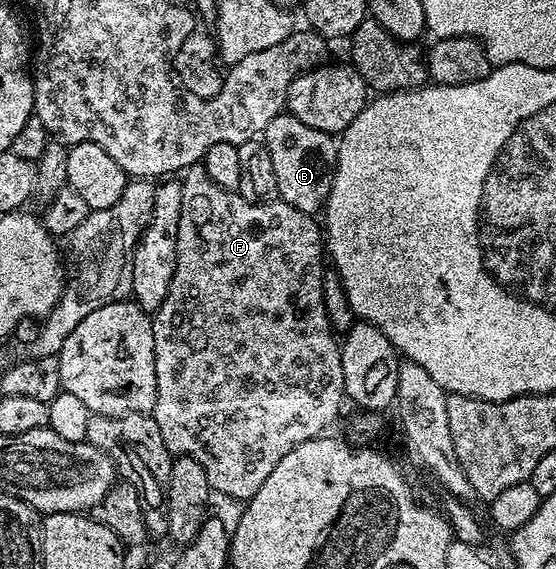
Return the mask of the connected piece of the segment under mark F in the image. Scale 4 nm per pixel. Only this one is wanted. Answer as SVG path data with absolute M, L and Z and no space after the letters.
M198 164L190 166L184 171L183 177L180 179L181 191L183 192L183 208L179 216L179 244L177 245L177 263L175 264L175 276L171 280L171 292L167 292L167 300L163 300L163 304L152 315L153 319L153 335L155 336L155 388L157 389L157 402L153 405L151 411L155 424L159 424L159 432L163 436L163 444L167 444L169 453L174 456L183 458L193 458L207 472L207 480L209 481L210 491L226 494L229 498L241 498L240 500L248 500L255 496L255 492L259 492L259 488L263 488L263 480L267 480L267 476L271 476L271 471L275 468L275 464L279 464L279 460L283 460L283 456L287 456L287 452L291 452L291 448L295 448L299 444L303 444L312 438L320 438L326 433L325 430L341 412L341 405L346 405L345 397L345 381L343 380L343 360L341 359L341 347L339 345L338 335L333 329L333 325L329 323L327 316L327 308L323 300L323 280L327 273L327 258L323 253L323 230L319 225L318 219L312 214L304 214L299 212L299 208L291 208L291 204L283 201L276 202L248 202L246 198L242 198L240 193L232 190L224 190L219 188L219 184L215 184L207 176L204 165Z

